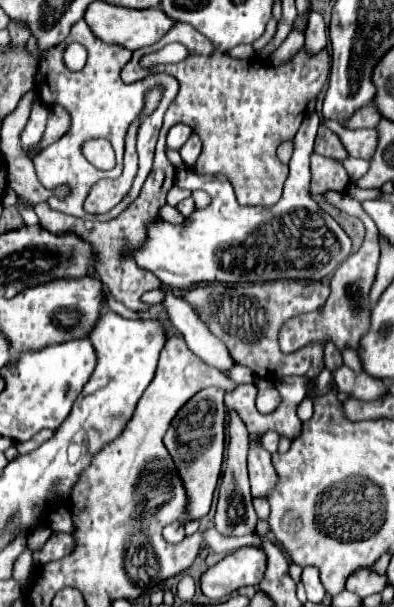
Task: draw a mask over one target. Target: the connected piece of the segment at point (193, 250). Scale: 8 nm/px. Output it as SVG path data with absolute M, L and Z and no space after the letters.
M315 100L307 104L307 116L295 136L295 150L289 162L289 176L283 186L283 196L277 204L265 206L241 206L235 200L233 186L223 174L213 176L199 176L191 170L179 170L175 182L181 188L189 190L205 190L211 196L211 204L203 210L195 210L185 222L171 224L163 218L147 224L147 240L143 246L133 250L123 250L123 258L135 260L139 268L147 268L153 272L163 284L171 286L173 290L189 290L199 282L261 282L261 280L279 280L279 278L293 278L293 280L323 280L329 276L351 252L351 240L343 232L343 228L319 208L319 204L311 198L311 172L309 172L309 156L313 152L313 140L321 118L315 110Z

